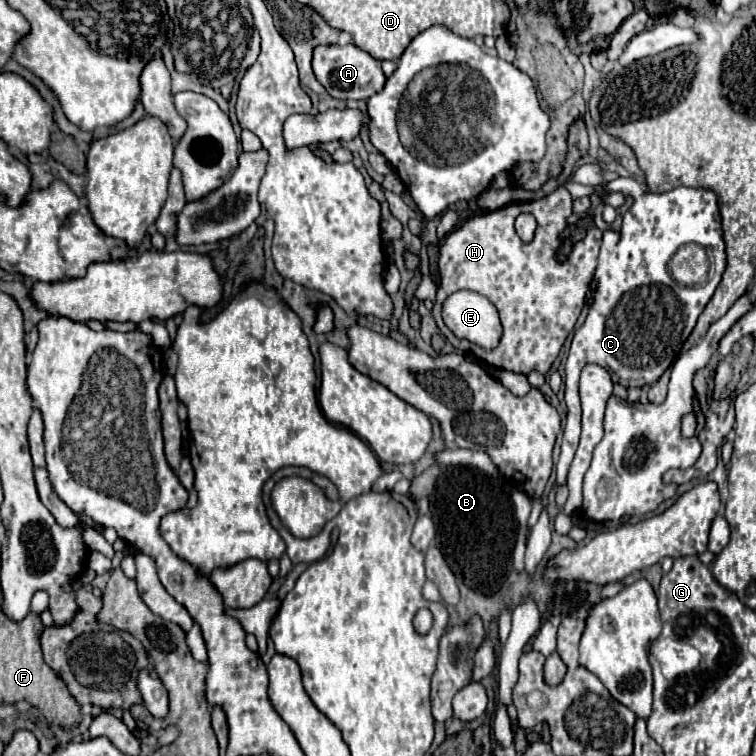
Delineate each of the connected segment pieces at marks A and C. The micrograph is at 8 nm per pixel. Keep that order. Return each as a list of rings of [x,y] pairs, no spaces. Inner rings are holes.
[[[355,44],[319,46],[313,54],[313,68],[317,80],[325,86],[329,96],[337,100],[367,100],[369,96],[383,90],[387,80],[381,70],[381,62],[369,56],[365,50],[357,48]]]
[[[615,178],[607,184],[601,186],[605,192],[621,192],[621,194],[631,194],[633,196],[633,206],[627,210],[623,216],[621,232],[619,232],[619,242],[613,250],[611,266],[607,272],[607,282],[603,278],[595,286],[595,296],[593,304],[589,308],[589,314],[583,322],[583,326],[575,332],[571,350],[569,350],[569,360],[565,362],[565,402],[567,402],[567,426],[563,434],[563,444],[561,444],[561,456],[557,462],[557,484],[563,486],[567,478],[567,470],[571,466],[571,460],[575,456],[577,444],[579,444],[579,434],[581,434],[581,404],[579,404],[579,374],[585,364],[599,364],[603,366],[613,382],[619,382],[621,386],[645,386],[645,384],[655,384],[659,376],[675,362],[675,358],[681,352],[683,342],[691,334],[699,314],[711,300],[717,284],[721,282],[721,274],[725,270],[725,244],[723,244],[723,230],[721,230],[721,216],[719,216],[719,206],[717,206],[717,196],[711,190],[701,190],[701,188],[687,188],[679,186],[673,188],[671,192],[663,194],[651,194],[645,190],[643,184],[639,184],[633,178]],[[695,242],[703,246],[711,260],[713,260],[713,276],[709,282],[699,284],[699,286],[683,286],[677,284],[669,270],[667,262],[675,254],[675,248]]]

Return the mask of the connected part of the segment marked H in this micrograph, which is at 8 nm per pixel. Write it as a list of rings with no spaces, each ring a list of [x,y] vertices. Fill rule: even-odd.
[[[561,186],[541,200],[533,200],[529,204],[509,204],[501,210],[475,216],[467,220],[463,228],[457,228],[443,240],[439,256],[441,288],[437,290],[433,318],[439,330],[455,348],[459,348],[461,352],[471,352],[477,358],[515,374],[529,374],[533,370],[547,374],[581,314],[585,294],[597,268],[603,236],[599,228],[591,226],[585,238],[573,246],[567,262],[561,264],[555,254],[559,248],[559,234],[567,228],[567,216],[571,216],[571,194],[565,190],[565,186]],[[523,212],[531,212],[539,224],[535,240],[529,244],[521,242],[513,226],[515,218]],[[459,290],[475,290],[477,294],[487,296],[497,306],[503,328],[503,336],[497,348],[483,350],[469,340],[459,340],[443,324],[443,302],[447,300],[447,296]]]

